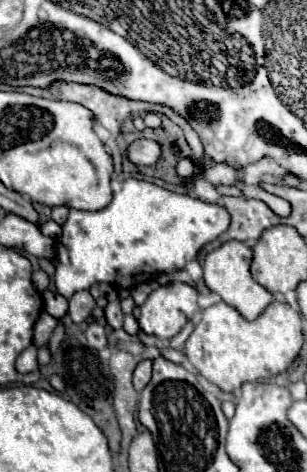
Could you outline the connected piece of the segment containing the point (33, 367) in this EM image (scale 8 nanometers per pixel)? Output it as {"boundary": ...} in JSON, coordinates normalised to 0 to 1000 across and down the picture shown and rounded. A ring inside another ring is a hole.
{"boundary":[[[91,733],[52,763],[52,784],[65,792],[91,792],[91,788],[117,788],[124,784],[124,767],[117,767],[117,737]]]}

